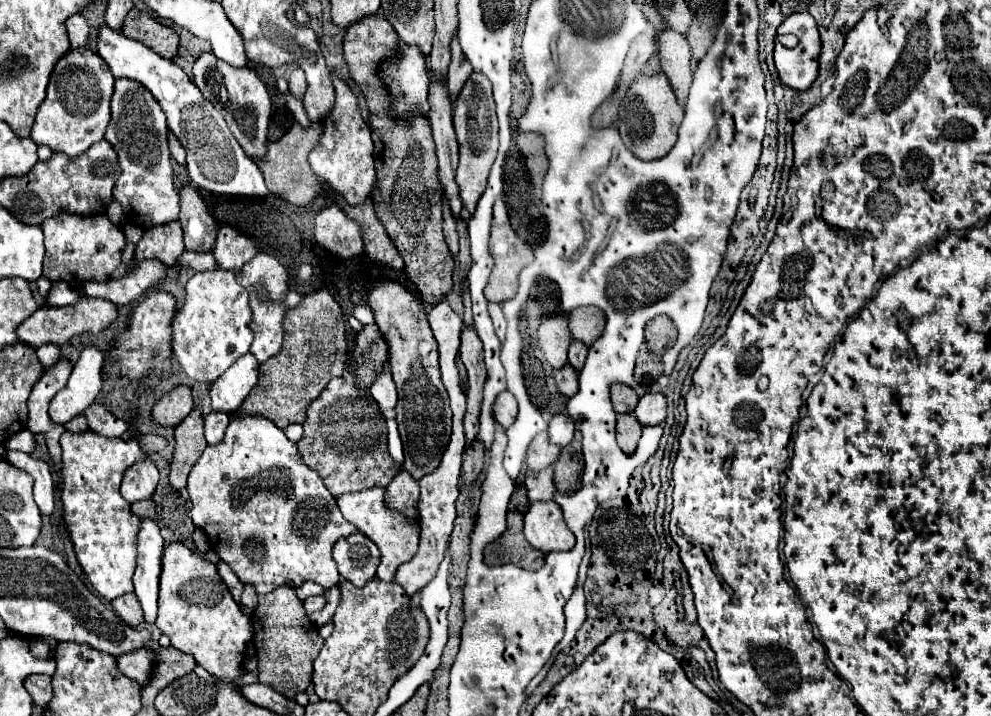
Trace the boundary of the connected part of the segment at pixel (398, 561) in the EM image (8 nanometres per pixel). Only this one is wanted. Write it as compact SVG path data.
M371 488L363 492L349 492L337 498L337 506L345 520L355 524L365 536L369 536L381 550L381 564L377 568L377 578L381 582L391 582L397 568L411 560L413 554L419 548L419 524L415 520L409 520L407 516L393 512L385 506L385 488Z

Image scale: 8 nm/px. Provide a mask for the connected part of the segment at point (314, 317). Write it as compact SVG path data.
M327 290L303 296L299 306L287 310L283 318L283 348L277 356L259 366L259 380L241 404L241 412L261 414L285 430L289 424L303 424L307 406L323 392L333 376L341 376L347 360L345 322L341 306Z

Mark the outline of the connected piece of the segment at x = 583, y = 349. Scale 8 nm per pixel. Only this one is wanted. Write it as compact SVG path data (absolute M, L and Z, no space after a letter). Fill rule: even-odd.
M573 340L571 342L571 348L569 348L569 364L575 368L575 370L581 370L583 364L585 364L585 358L587 358L587 346L583 342L577 342Z

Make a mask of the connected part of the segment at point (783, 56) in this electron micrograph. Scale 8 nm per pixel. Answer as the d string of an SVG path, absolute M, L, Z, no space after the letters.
M795 12L789 18L785 18L781 22L781 26L777 28L777 36L781 34L795 34L799 38L799 44L795 48L785 48L779 38L775 40L775 52L773 52L773 60L775 60L775 70L777 76L781 80L783 86L789 86L793 90L807 90L813 80L817 78L819 72L819 52L821 52L821 38L819 38L819 30L817 30L817 22L811 14L807 12Z

